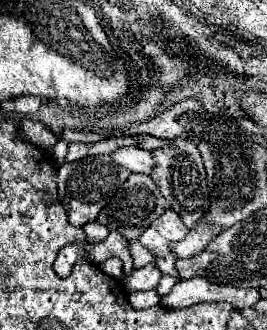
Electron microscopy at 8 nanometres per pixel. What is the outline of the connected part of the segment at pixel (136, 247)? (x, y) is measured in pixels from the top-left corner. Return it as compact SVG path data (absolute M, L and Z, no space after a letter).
M140 241L130 243L130 253L132 253L132 259L134 259L134 267L144 267L150 259L154 259L152 251L148 251Z

